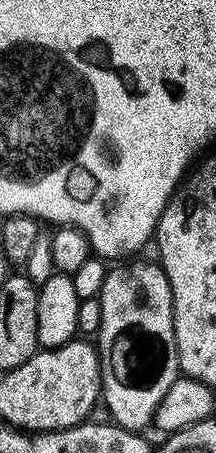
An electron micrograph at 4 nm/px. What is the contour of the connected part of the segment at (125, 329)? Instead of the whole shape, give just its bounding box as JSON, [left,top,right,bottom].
[94,260,181,432]

